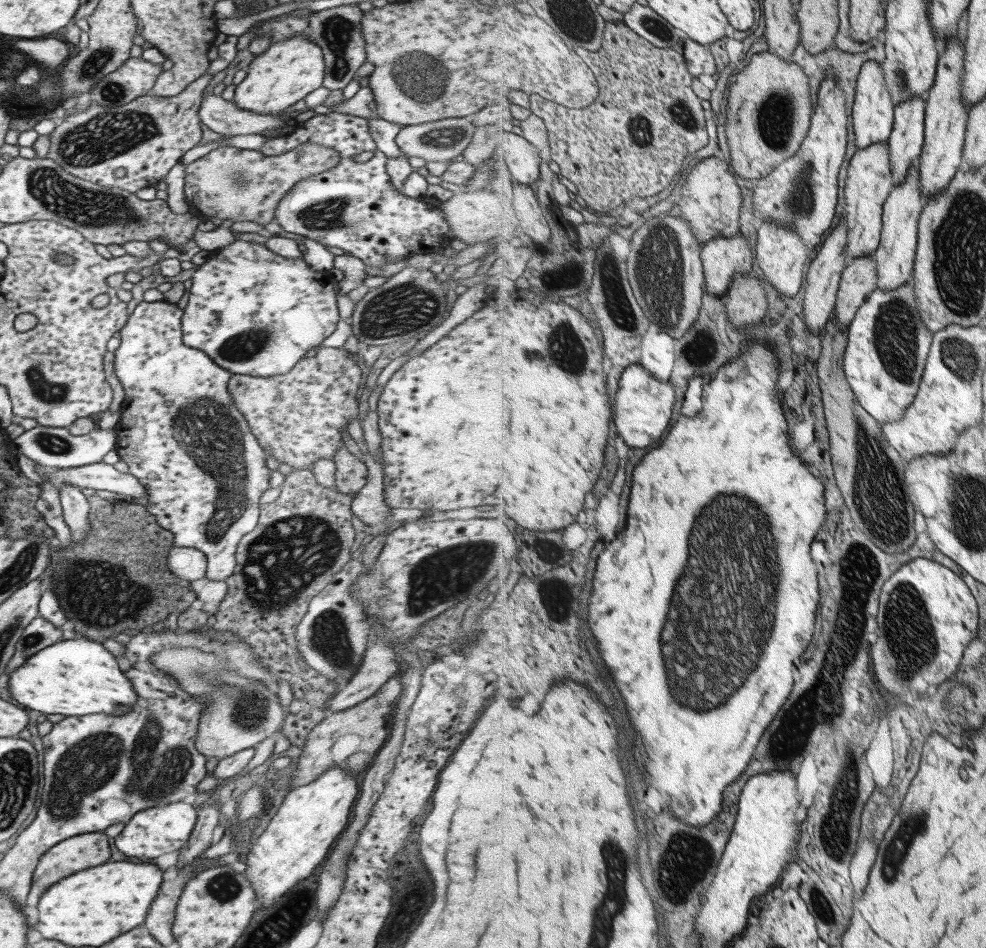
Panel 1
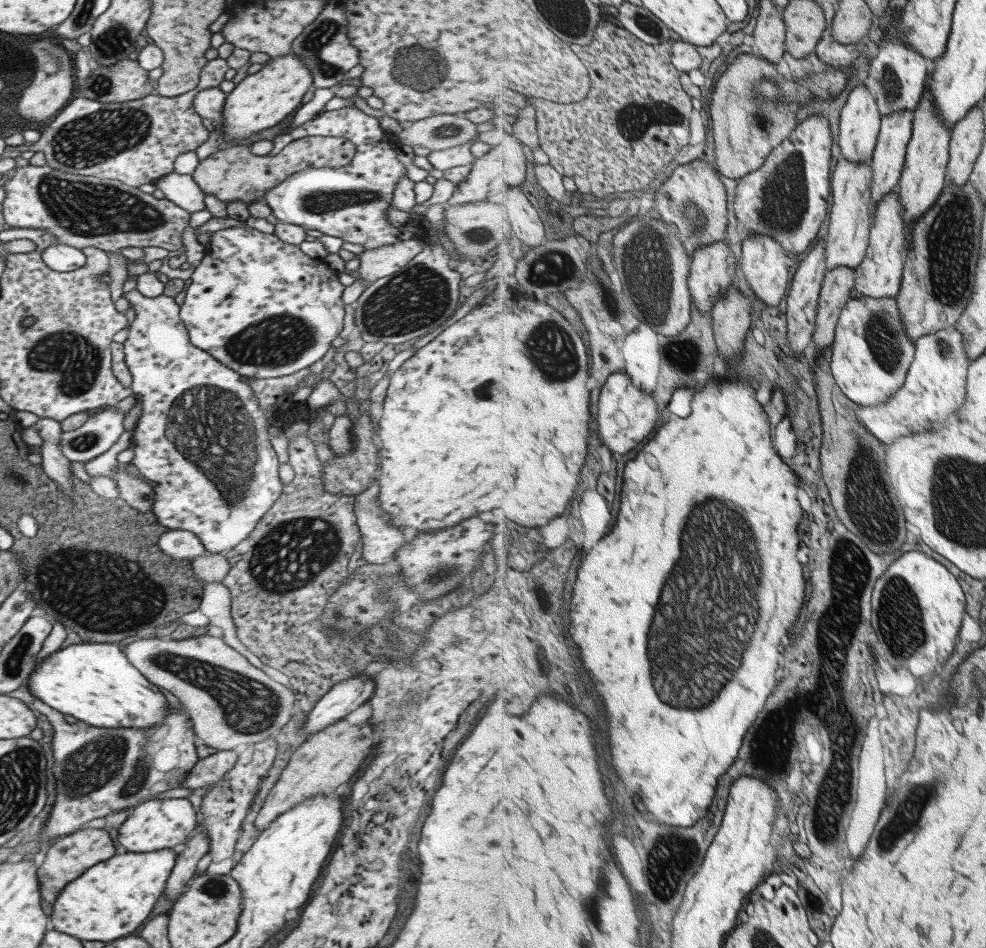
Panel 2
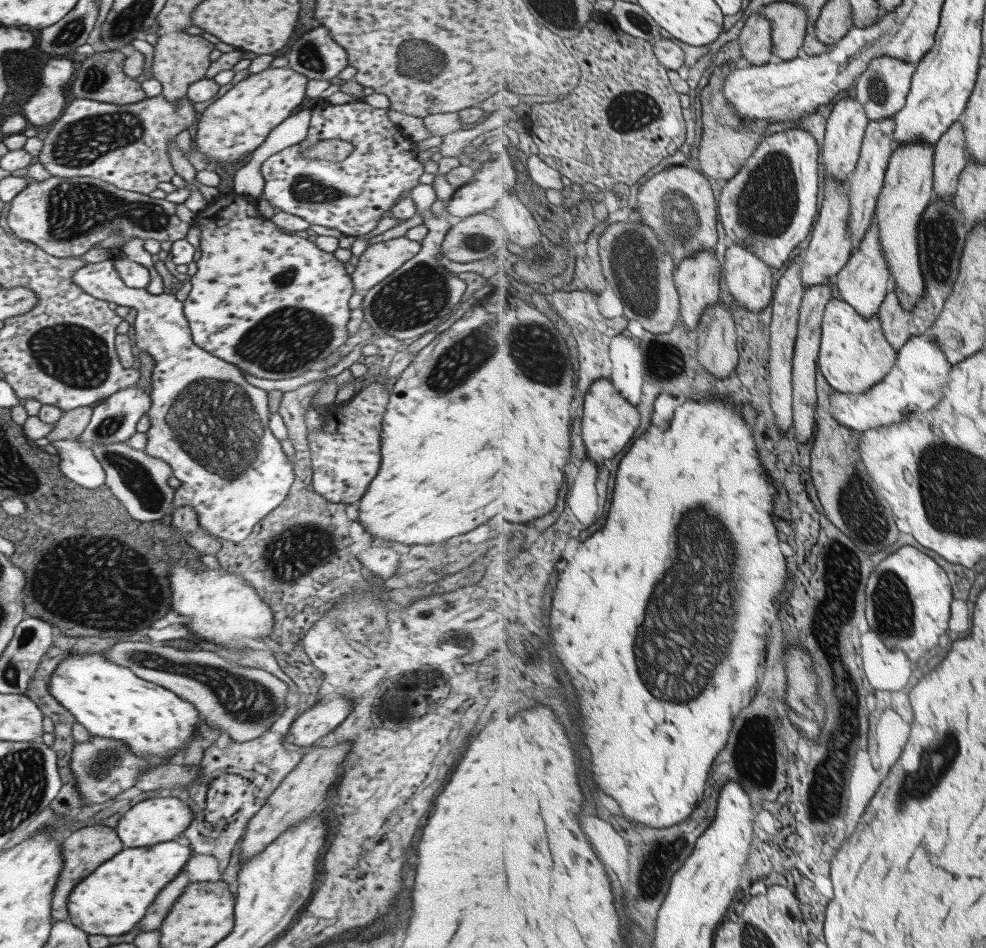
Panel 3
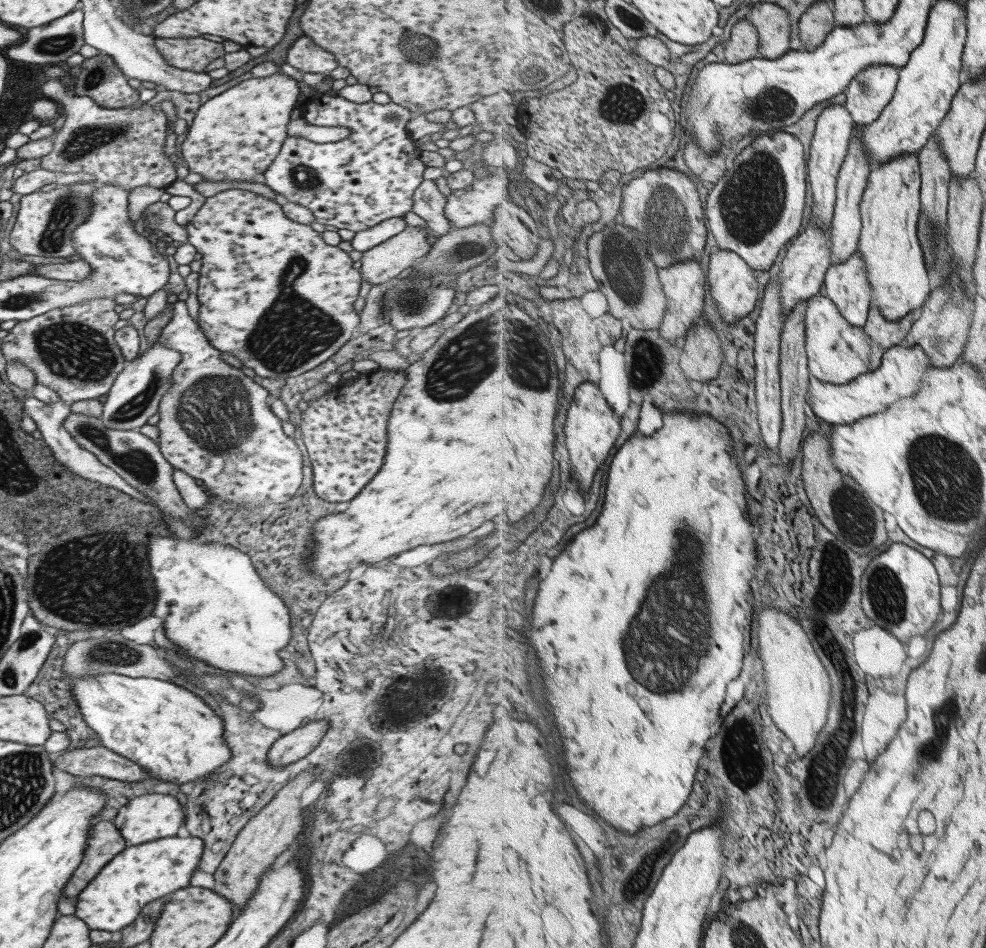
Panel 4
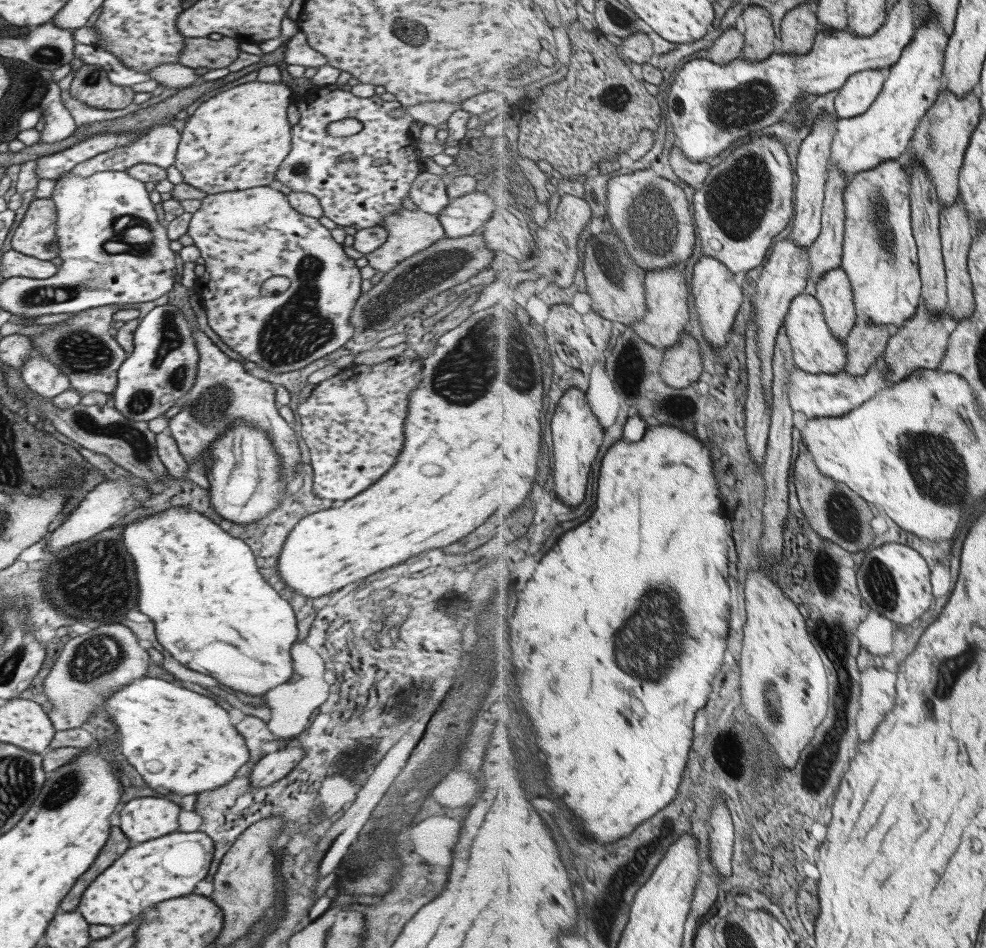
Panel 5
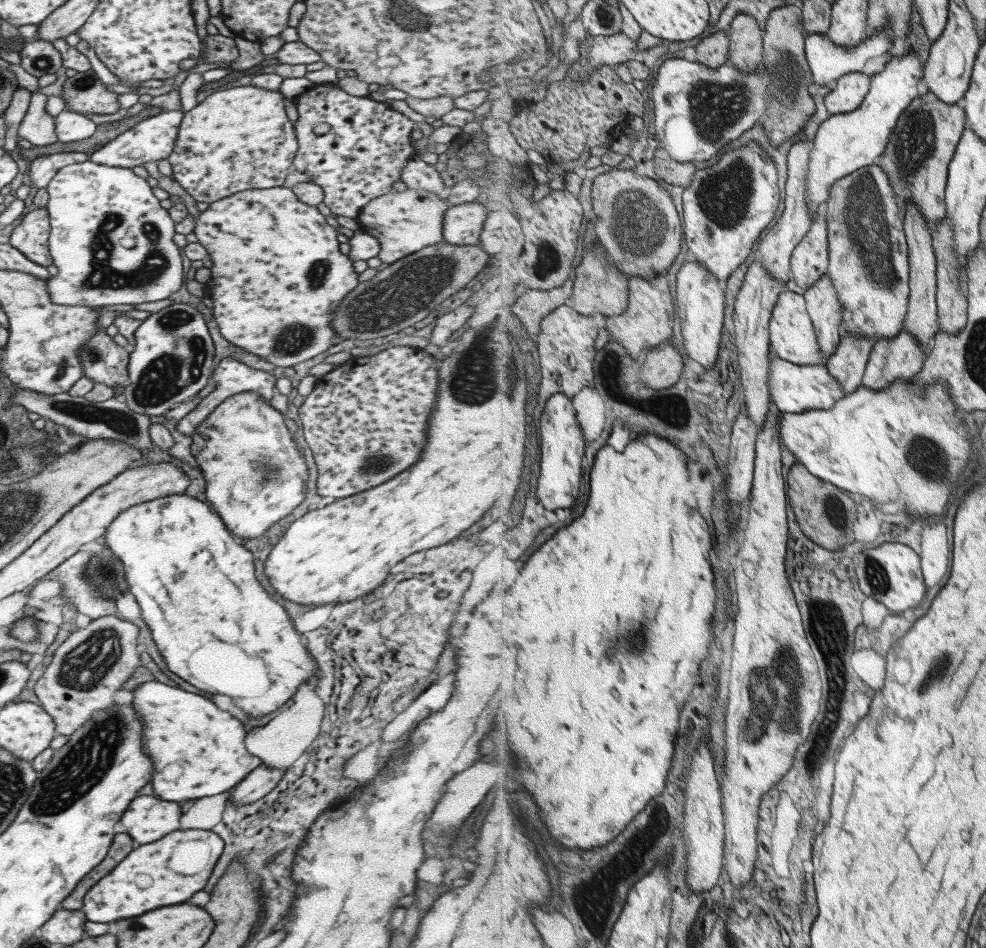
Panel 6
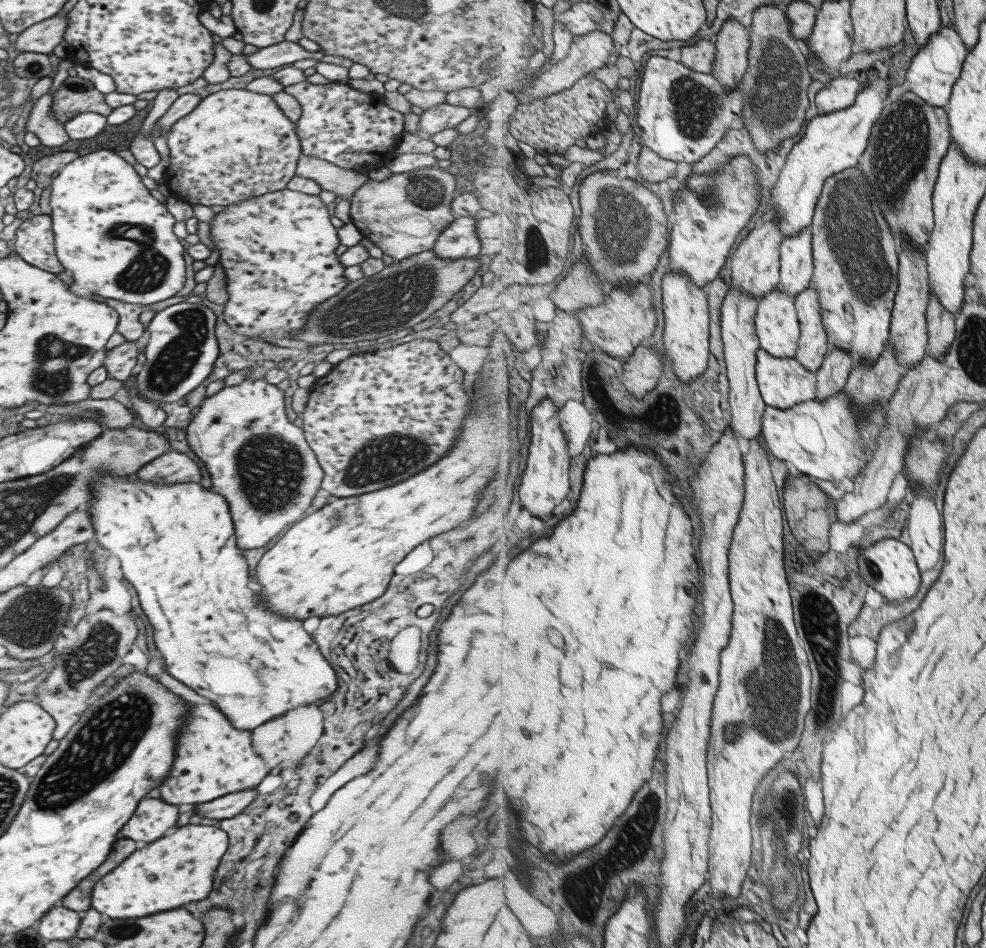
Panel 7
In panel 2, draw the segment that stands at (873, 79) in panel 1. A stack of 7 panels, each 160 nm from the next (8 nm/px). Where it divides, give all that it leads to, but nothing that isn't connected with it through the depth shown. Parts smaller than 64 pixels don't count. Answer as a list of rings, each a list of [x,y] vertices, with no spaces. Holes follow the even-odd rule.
[[[865,83],[857,85],[851,91],[841,113],[838,145],[843,159],[857,164],[873,162],[873,154],[880,137],[882,122],[884,122],[884,117],[872,90]]]

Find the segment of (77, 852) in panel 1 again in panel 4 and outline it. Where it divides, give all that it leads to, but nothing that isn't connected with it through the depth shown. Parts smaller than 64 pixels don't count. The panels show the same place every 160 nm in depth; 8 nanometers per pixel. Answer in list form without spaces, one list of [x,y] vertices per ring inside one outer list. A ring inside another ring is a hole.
[[[98,819],[88,830],[81,862],[73,870],[63,886],[57,902],[59,914],[73,914],[77,895],[85,884],[117,854],[125,848],[124,838],[118,833],[113,821]]]

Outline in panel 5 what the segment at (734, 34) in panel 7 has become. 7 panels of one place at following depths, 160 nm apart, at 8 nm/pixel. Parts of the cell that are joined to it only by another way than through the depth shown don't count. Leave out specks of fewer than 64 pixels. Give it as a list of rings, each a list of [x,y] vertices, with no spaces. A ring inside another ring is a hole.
[[[749,5],[741,12],[746,26],[746,47],[742,58],[747,60],[767,60],[776,53],[779,40],[779,28],[774,25],[774,20],[769,9],[763,5]]]

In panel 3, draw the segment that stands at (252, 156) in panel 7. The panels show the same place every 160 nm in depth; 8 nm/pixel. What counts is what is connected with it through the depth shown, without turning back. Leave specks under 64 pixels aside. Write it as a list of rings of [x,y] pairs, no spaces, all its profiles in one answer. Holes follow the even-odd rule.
[[[288,66],[269,67],[261,72],[251,73],[207,105],[201,113],[201,117],[196,120],[195,139],[191,140],[195,150],[219,165],[225,162],[229,170],[241,167],[266,140],[268,132],[287,116],[291,116],[293,110],[303,102],[307,81],[306,76]]]

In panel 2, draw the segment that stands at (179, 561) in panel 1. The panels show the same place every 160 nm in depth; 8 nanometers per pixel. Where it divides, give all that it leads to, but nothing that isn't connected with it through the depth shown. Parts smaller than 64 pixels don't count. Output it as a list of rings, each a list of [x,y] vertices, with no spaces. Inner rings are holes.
[[[168,529],[159,535],[159,548],[163,554],[179,561],[187,559],[192,562],[196,556],[205,553],[204,546],[192,532],[177,529]]]

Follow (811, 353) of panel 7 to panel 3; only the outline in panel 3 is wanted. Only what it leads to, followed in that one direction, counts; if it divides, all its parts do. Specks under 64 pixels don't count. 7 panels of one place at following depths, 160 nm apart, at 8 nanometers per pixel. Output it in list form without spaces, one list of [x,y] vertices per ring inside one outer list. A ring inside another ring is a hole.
[[[874,222],[858,249],[852,253],[848,265],[835,277],[840,298],[854,306],[865,318],[880,312],[881,305],[891,295],[893,276],[882,249],[879,224]]]

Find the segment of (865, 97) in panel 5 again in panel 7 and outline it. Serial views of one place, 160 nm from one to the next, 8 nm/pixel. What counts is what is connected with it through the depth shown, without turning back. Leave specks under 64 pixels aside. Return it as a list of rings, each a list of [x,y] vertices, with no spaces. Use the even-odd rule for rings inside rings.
[[[834,75],[830,85],[816,96],[819,115],[829,114],[838,110],[848,109],[855,104],[863,84],[860,79]]]

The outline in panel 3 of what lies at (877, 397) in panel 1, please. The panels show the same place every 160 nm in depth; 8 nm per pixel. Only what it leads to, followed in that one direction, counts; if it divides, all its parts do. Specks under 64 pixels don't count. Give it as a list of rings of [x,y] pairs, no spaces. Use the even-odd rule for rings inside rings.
[[[834,299],[825,311],[818,368],[837,391],[863,394],[885,380],[900,357],[889,342],[879,315],[865,318],[854,306]]]

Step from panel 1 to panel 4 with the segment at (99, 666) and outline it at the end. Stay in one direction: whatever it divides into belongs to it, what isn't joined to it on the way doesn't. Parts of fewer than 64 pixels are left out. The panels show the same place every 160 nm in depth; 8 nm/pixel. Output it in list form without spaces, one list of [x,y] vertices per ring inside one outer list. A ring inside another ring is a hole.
[[[107,673],[92,677],[73,677],[72,685],[71,697],[76,702],[83,722],[99,737],[99,744],[141,766],[141,769],[148,772],[148,778],[171,781],[179,786],[215,773],[231,758],[229,747],[224,741],[221,717],[215,716],[201,698],[172,682]]]

